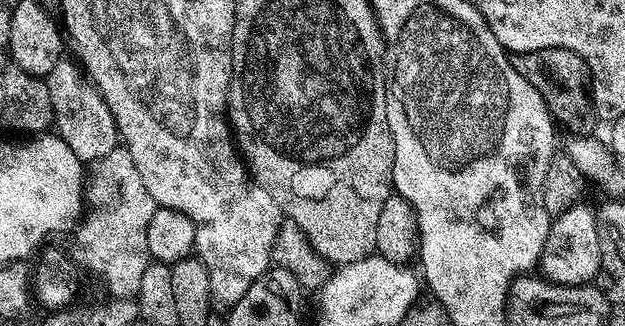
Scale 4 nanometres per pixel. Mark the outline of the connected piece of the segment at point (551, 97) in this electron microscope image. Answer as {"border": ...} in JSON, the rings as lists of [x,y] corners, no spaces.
{"border":[[[536,49],[532,53],[520,53],[512,59],[516,73],[524,77],[544,97],[555,124],[575,137],[590,137],[595,134],[594,126],[600,123],[594,108],[594,92],[590,66],[572,49]]]}

